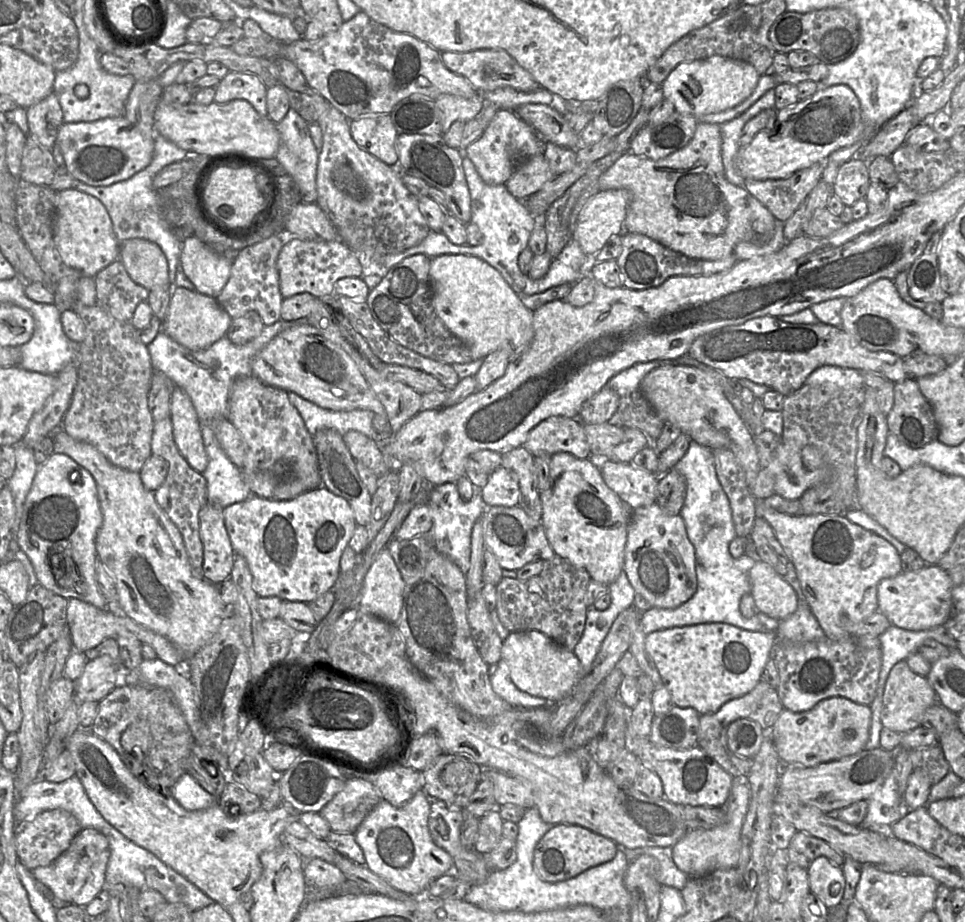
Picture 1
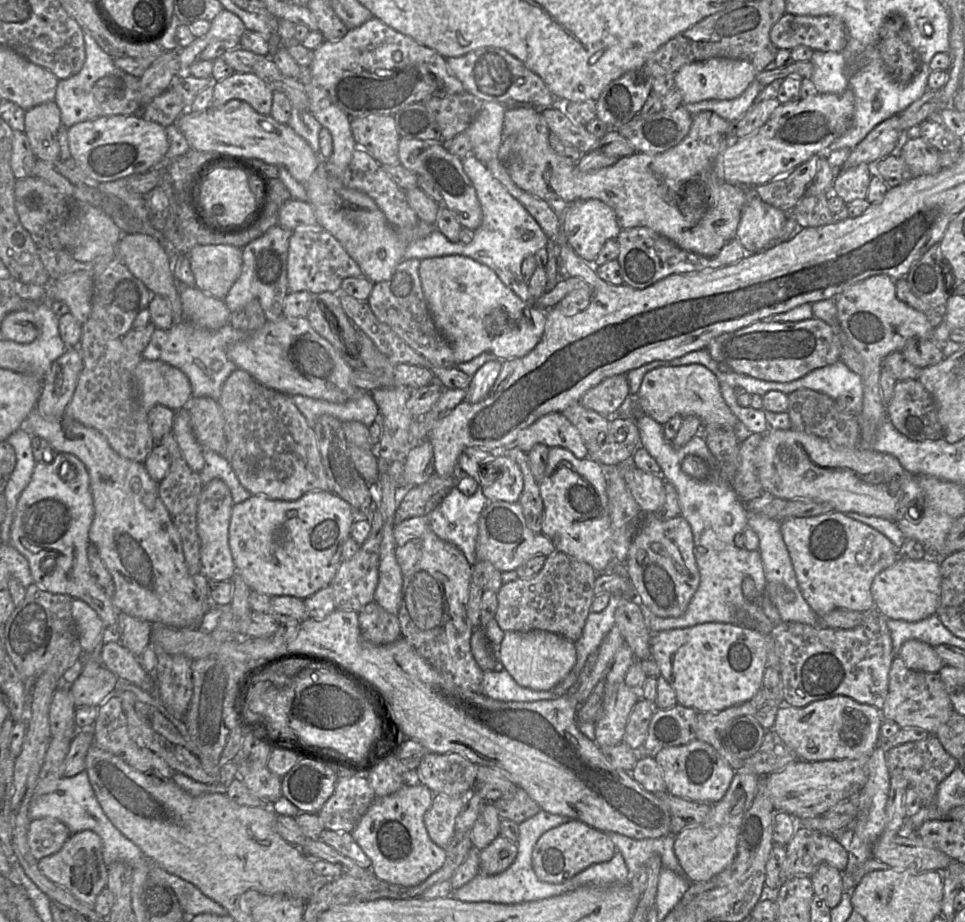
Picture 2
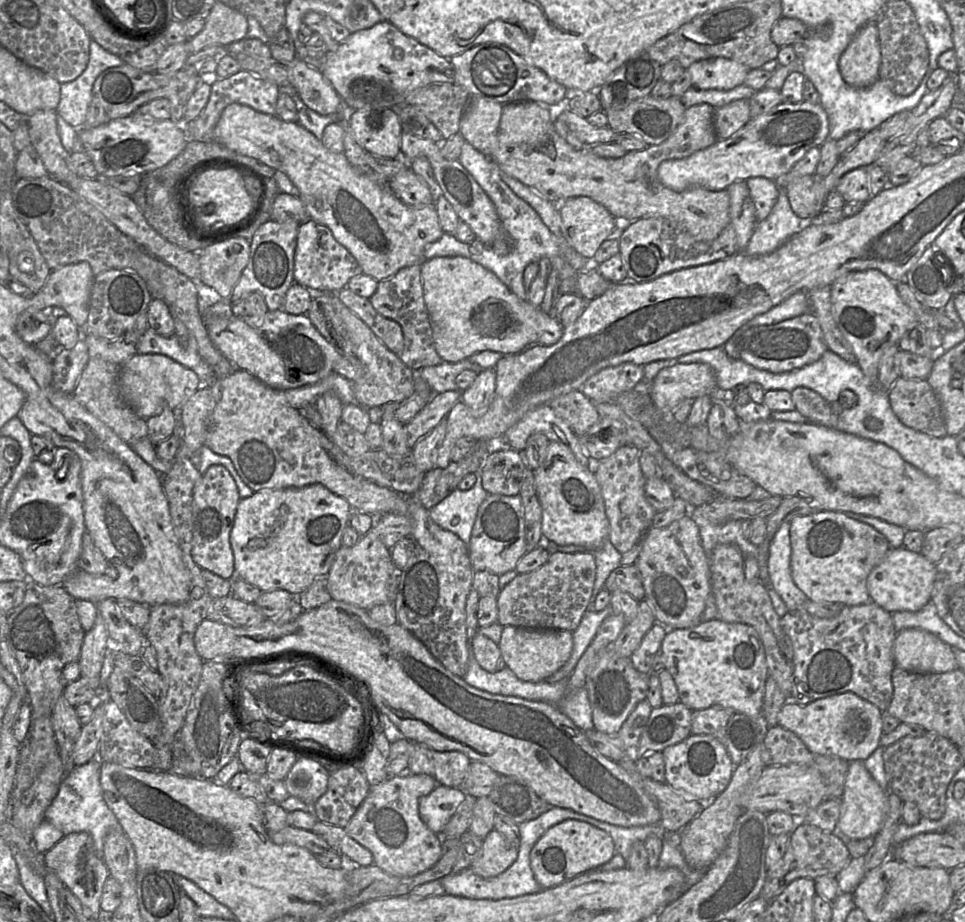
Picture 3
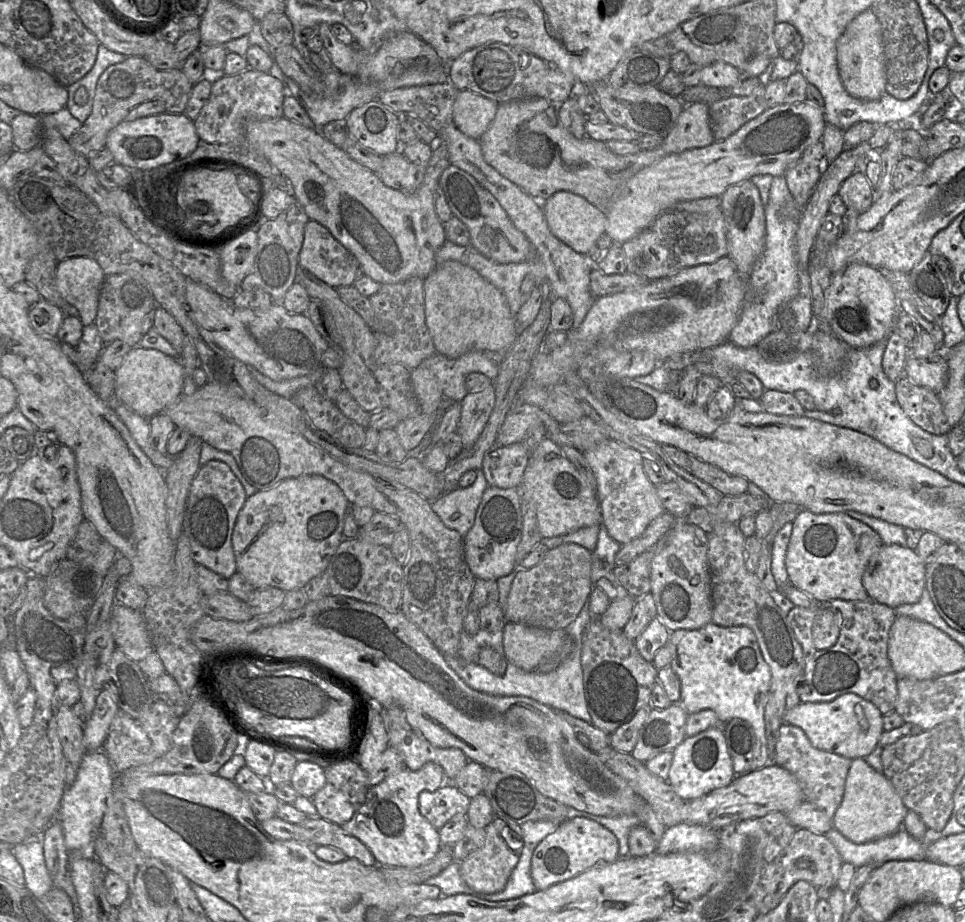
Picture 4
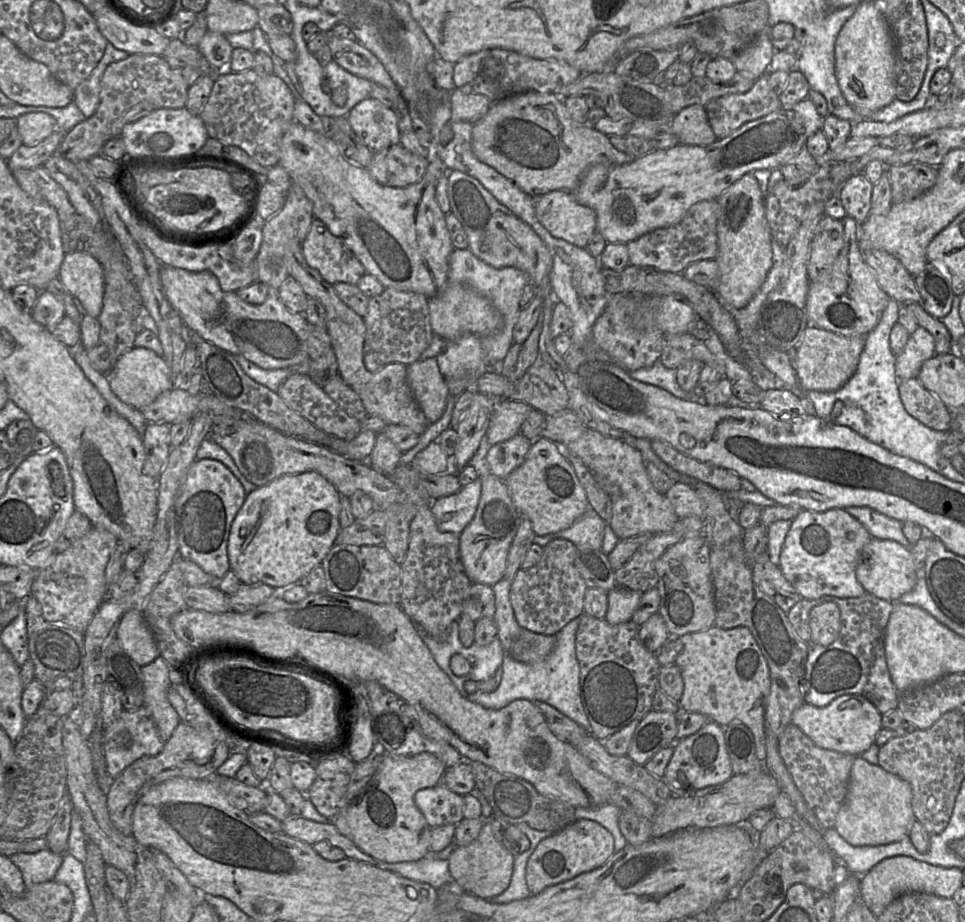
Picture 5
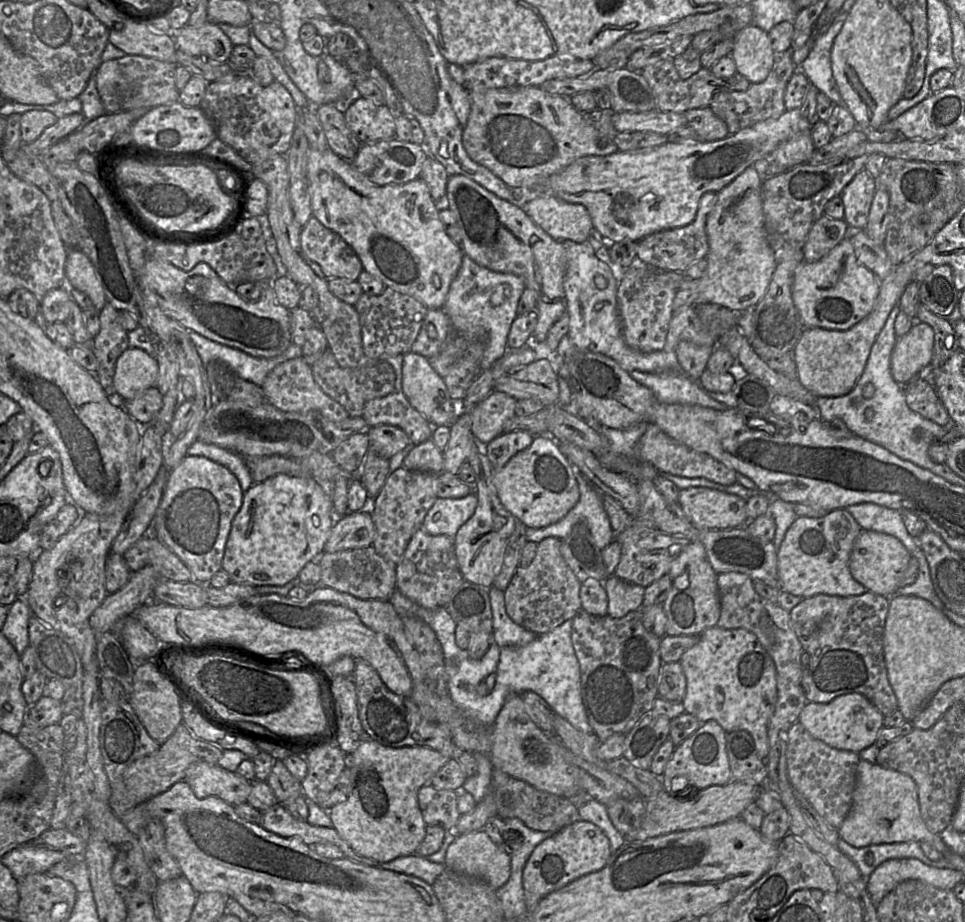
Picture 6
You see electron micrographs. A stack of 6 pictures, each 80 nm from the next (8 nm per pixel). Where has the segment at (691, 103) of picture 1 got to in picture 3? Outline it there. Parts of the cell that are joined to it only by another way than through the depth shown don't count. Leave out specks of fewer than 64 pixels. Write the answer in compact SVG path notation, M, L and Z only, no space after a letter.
M716 57L692 63L687 69L692 86L701 90L731 90L744 84L747 66L735 60Z

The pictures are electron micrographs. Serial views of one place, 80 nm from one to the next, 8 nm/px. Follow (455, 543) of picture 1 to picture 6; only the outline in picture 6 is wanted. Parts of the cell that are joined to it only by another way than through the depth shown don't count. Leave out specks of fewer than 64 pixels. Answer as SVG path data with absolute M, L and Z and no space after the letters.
M475 491L463 498L437 498L421 529L430 535L445 535L454 540L459 528L474 514L477 504Z

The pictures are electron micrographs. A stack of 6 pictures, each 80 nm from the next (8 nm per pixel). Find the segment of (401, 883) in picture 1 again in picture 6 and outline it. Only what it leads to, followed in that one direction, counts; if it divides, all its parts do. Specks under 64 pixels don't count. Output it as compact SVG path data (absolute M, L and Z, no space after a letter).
M366 739L354 752L346 755L346 768L351 772L352 791L345 802L336 804L328 811L333 827L357 854L379 863L416 854L425 838L427 827L418 805L418 791L430 784L434 775L451 758L429 747L391 748Z

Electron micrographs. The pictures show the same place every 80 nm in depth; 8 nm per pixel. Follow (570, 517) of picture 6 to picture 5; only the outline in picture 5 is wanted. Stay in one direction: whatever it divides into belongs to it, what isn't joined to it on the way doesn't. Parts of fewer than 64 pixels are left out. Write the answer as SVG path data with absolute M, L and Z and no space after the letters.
M589 505L585 513L569 528L544 536L536 535L533 543L546 546L555 539L571 541L576 546L601 549L606 522Z

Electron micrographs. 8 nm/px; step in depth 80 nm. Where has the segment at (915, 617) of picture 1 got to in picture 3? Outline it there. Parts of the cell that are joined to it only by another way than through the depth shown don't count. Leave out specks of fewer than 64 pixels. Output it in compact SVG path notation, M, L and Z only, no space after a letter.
M904 547L891 548L868 575L867 590L870 600L890 613L919 611L931 601L935 574L936 564L921 553L909 551Z

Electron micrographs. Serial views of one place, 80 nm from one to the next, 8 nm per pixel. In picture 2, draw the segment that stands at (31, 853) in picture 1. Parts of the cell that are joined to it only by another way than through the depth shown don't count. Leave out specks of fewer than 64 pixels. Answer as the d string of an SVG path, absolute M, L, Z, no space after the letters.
M46 817L34 819L28 827L28 844L33 857L42 858L58 852L72 835L62 822Z

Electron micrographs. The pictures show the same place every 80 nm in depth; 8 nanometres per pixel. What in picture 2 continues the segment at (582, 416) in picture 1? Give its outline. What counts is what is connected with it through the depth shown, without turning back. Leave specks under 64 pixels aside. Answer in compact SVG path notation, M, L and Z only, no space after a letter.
M626 374L608 377L588 390L580 403L602 416L613 417L629 395Z

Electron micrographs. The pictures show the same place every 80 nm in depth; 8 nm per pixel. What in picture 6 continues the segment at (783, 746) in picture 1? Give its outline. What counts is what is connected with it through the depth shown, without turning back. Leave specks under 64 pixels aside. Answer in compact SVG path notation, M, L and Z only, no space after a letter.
M848 693L828 703L807 702L799 714L798 722L813 738L828 746L859 753L875 744L877 734L883 727L883 719L884 716L862 694Z

